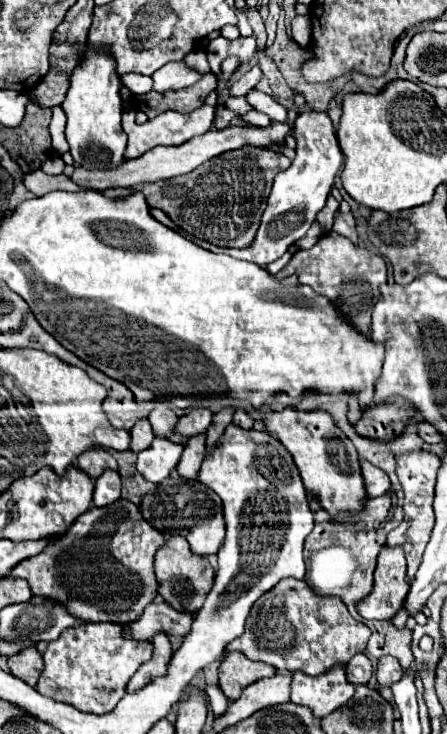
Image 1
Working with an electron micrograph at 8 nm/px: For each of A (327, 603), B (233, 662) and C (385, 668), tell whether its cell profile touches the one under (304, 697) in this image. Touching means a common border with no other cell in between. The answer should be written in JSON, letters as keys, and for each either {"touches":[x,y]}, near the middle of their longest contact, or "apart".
{"A":{"touches":[321,673]},"B":"apart","C":"apart"}

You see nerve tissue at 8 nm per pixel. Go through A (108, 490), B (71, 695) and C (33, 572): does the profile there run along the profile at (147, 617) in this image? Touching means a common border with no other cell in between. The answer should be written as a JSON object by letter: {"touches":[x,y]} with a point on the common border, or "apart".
{"A":"apart","B":{"touches":[133,638]},"C":{"touches":[141,614]}}

